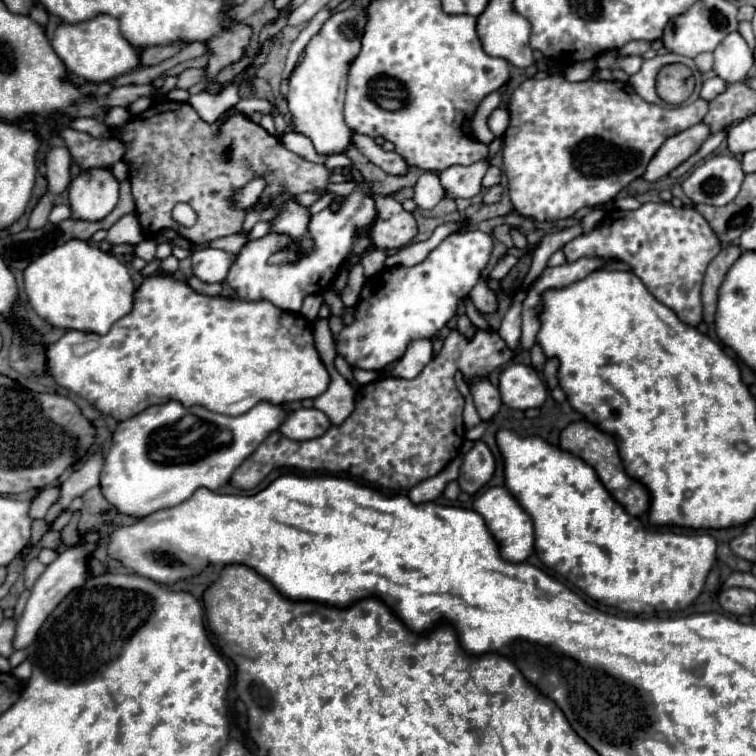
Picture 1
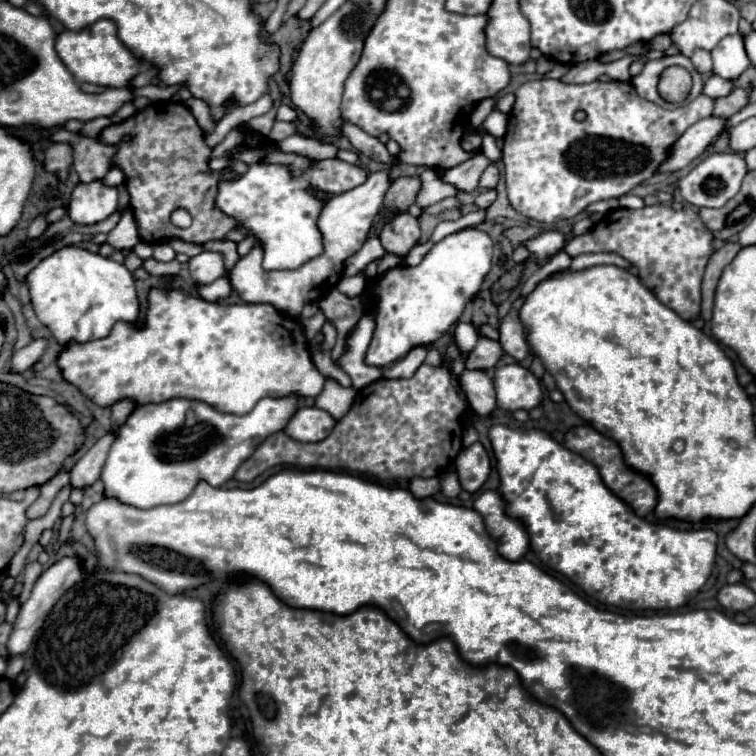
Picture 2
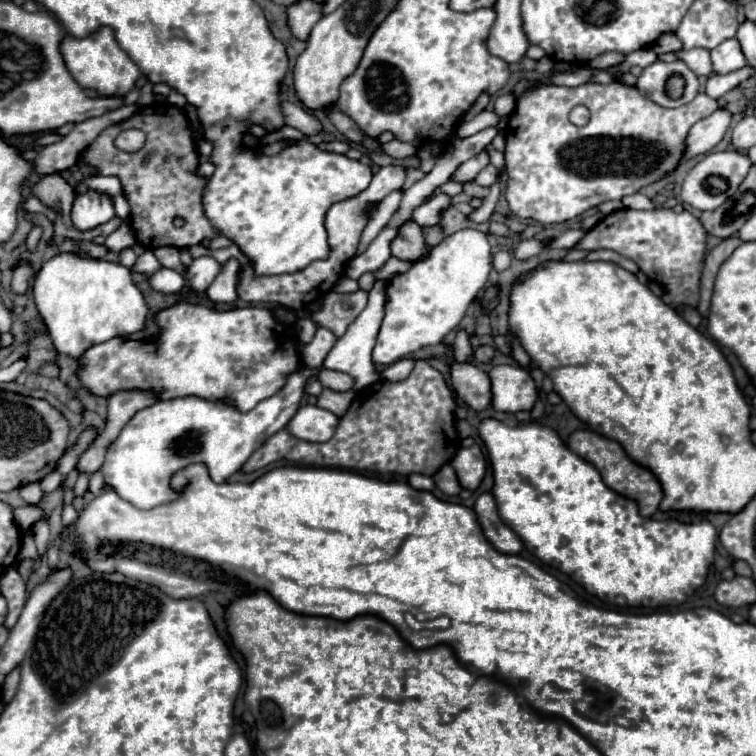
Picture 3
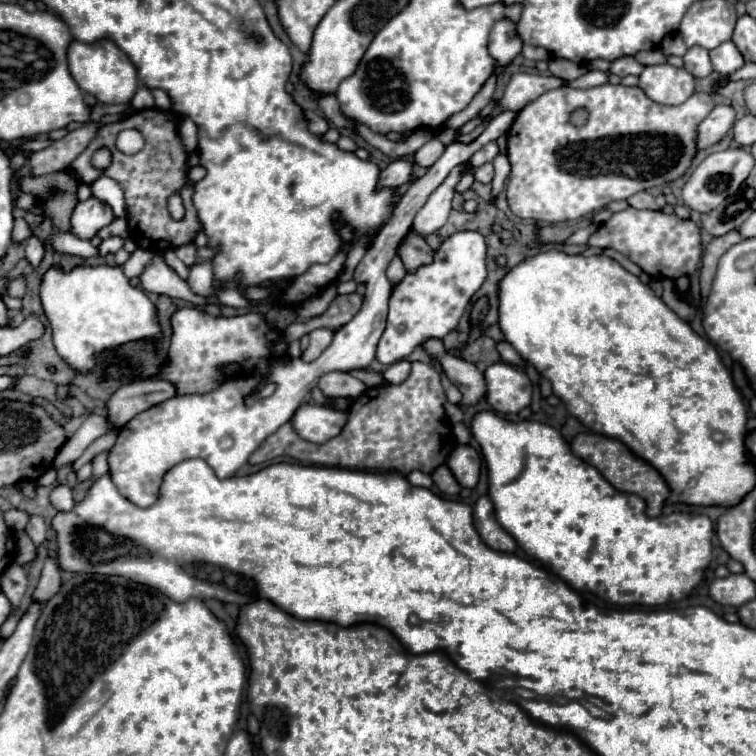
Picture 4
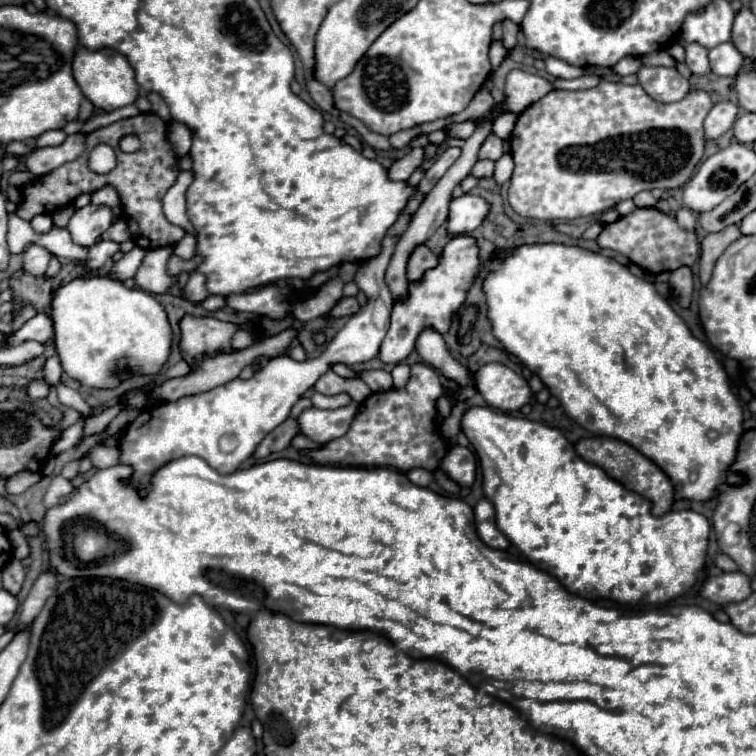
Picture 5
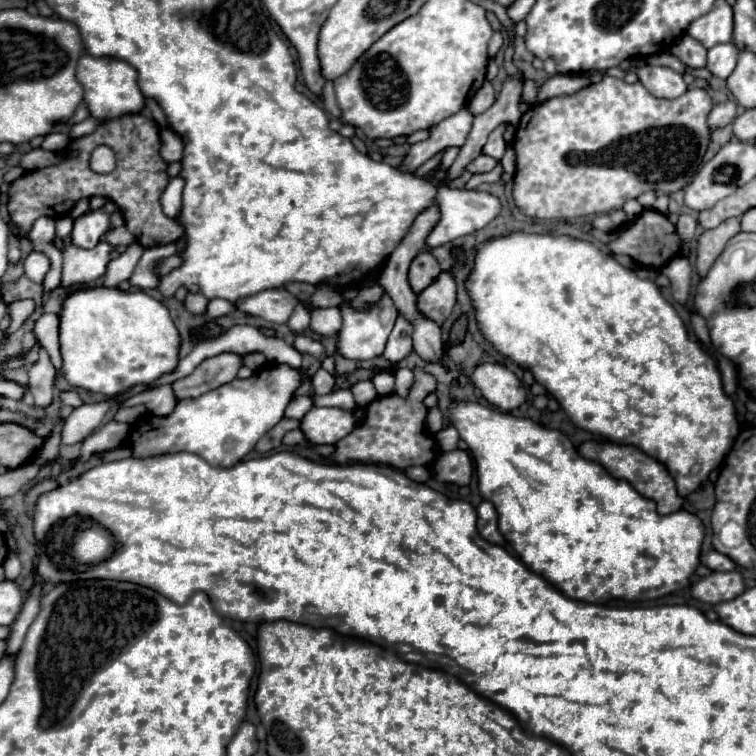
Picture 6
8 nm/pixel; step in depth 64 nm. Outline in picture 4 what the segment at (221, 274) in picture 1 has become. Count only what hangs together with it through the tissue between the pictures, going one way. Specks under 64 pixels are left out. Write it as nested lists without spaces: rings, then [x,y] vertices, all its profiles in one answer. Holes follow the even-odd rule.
[[[204,262],[204,264],[194,264],[190,266],[190,276],[188,276],[188,286],[194,294],[198,296],[212,296],[214,288],[212,288],[212,264]]]

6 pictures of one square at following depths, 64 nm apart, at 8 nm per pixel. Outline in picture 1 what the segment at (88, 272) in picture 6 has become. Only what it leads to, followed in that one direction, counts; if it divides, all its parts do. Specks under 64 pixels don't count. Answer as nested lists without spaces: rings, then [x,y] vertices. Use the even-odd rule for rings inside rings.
[[[136,214],[122,216],[110,230],[108,230],[108,244],[130,244],[136,246],[140,240],[144,240],[144,232],[140,228],[140,222]]]

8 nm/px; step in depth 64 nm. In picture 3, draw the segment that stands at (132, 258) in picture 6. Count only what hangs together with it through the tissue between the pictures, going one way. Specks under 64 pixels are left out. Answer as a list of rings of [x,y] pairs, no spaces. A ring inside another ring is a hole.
[[[146,250],[142,252],[138,258],[136,258],[136,264],[130,268],[130,272],[140,272],[140,274],[154,274],[158,268],[162,268],[162,264],[156,260],[154,252],[152,250]]]

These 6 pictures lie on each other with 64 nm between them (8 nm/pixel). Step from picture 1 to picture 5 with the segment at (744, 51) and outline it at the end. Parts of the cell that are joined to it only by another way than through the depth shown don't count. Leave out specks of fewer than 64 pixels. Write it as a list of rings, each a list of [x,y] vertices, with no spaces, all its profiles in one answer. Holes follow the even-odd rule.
[[[724,42],[710,50],[708,60],[710,60],[710,68],[714,74],[734,76],[738,72],[740,64],[744,62],[744,56],[736,50],[736,46],[732,42]]]

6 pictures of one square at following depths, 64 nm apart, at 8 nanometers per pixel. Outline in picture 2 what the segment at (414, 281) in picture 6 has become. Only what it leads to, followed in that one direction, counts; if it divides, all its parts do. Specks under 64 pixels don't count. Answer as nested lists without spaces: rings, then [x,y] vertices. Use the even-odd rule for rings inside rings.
[[[398,214],[390,220],[390,224],[382,226],[380,238],[390,254],[408,256],[408,252],[420,242],[418,220],[410,214]]]

